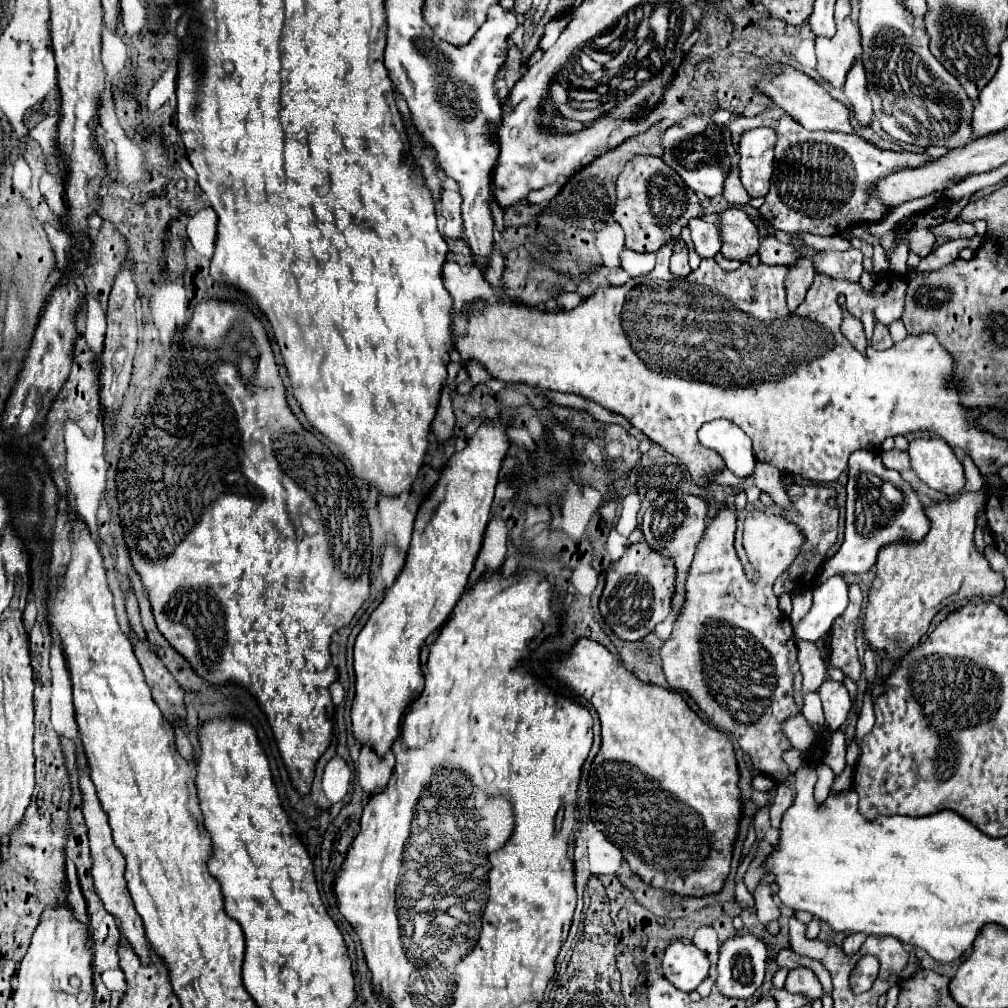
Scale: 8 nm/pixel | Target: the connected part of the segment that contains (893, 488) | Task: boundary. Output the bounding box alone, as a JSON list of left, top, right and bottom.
[819,449,931,583]

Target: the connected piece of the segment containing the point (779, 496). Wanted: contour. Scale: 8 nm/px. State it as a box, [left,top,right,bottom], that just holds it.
[753,461,791,507]

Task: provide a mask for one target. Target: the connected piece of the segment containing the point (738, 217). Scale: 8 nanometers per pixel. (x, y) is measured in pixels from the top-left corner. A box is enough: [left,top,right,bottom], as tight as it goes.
[719,207,759,261]

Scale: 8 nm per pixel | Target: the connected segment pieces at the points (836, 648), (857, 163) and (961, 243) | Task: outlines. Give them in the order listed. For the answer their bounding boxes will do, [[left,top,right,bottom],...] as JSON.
[[829,585,861,679],[729,105,931,235],[917,235,983,271]]

